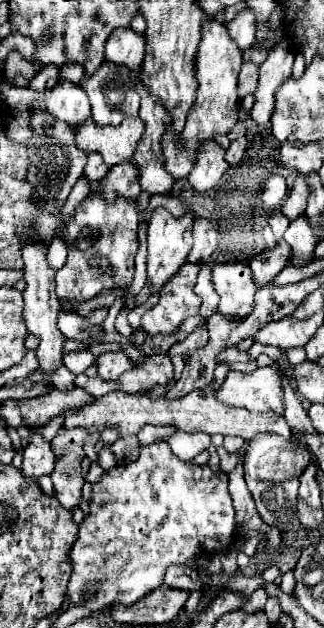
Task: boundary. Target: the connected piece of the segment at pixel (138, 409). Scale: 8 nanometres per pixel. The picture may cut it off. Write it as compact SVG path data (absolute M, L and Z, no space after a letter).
M214 380L206 385L204 390L194 390L192 394L186 394L184 398L178 400L168 400L168 398L158 398L150 400L148 394L138 396L138 394L124 394L124 392L108 392L106 396L94 400L92 404L80 408L78 412L68 412L64 414L62 428L86 428L88 432L102 432L104 428L118 428L118 438L126 436L136 436L142 426L154 424L154 426L176 426L182 432L206 432L206 434L222 434L222 436L240 436L246 442L252 440L256 434L271 433L278 434L292 440L291 430L283 416L275 412L265 412L263 414L252 414L250 410L228 406L222 402L214 400L212 386Z

